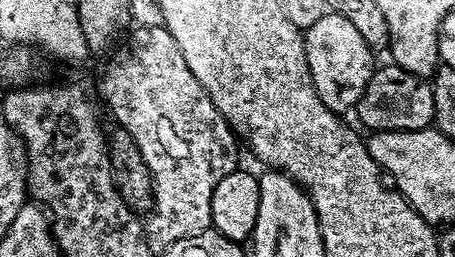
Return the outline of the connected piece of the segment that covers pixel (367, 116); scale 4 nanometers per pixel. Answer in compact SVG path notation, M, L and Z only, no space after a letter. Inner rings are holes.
M387 63L387 66L376 68L371 74L369 83L357 103L359 121L367 131L417 131L426 129L435 120L433 91L431 81L414 77L399 65Z

